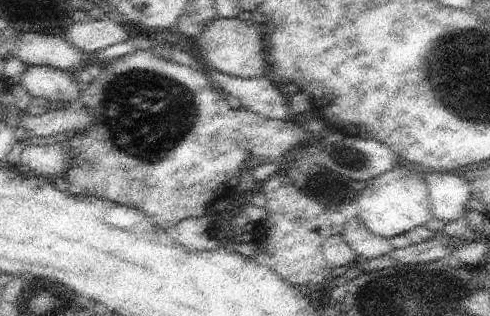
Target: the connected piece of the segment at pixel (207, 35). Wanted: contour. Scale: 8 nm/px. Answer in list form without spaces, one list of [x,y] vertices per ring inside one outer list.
[[[237,16],[234,18],[216,17],[206,25],[198,42],[204,64],[217,71],[245,79],[268,74],[264,28],[253,22],[252,19],[243,21]]]

